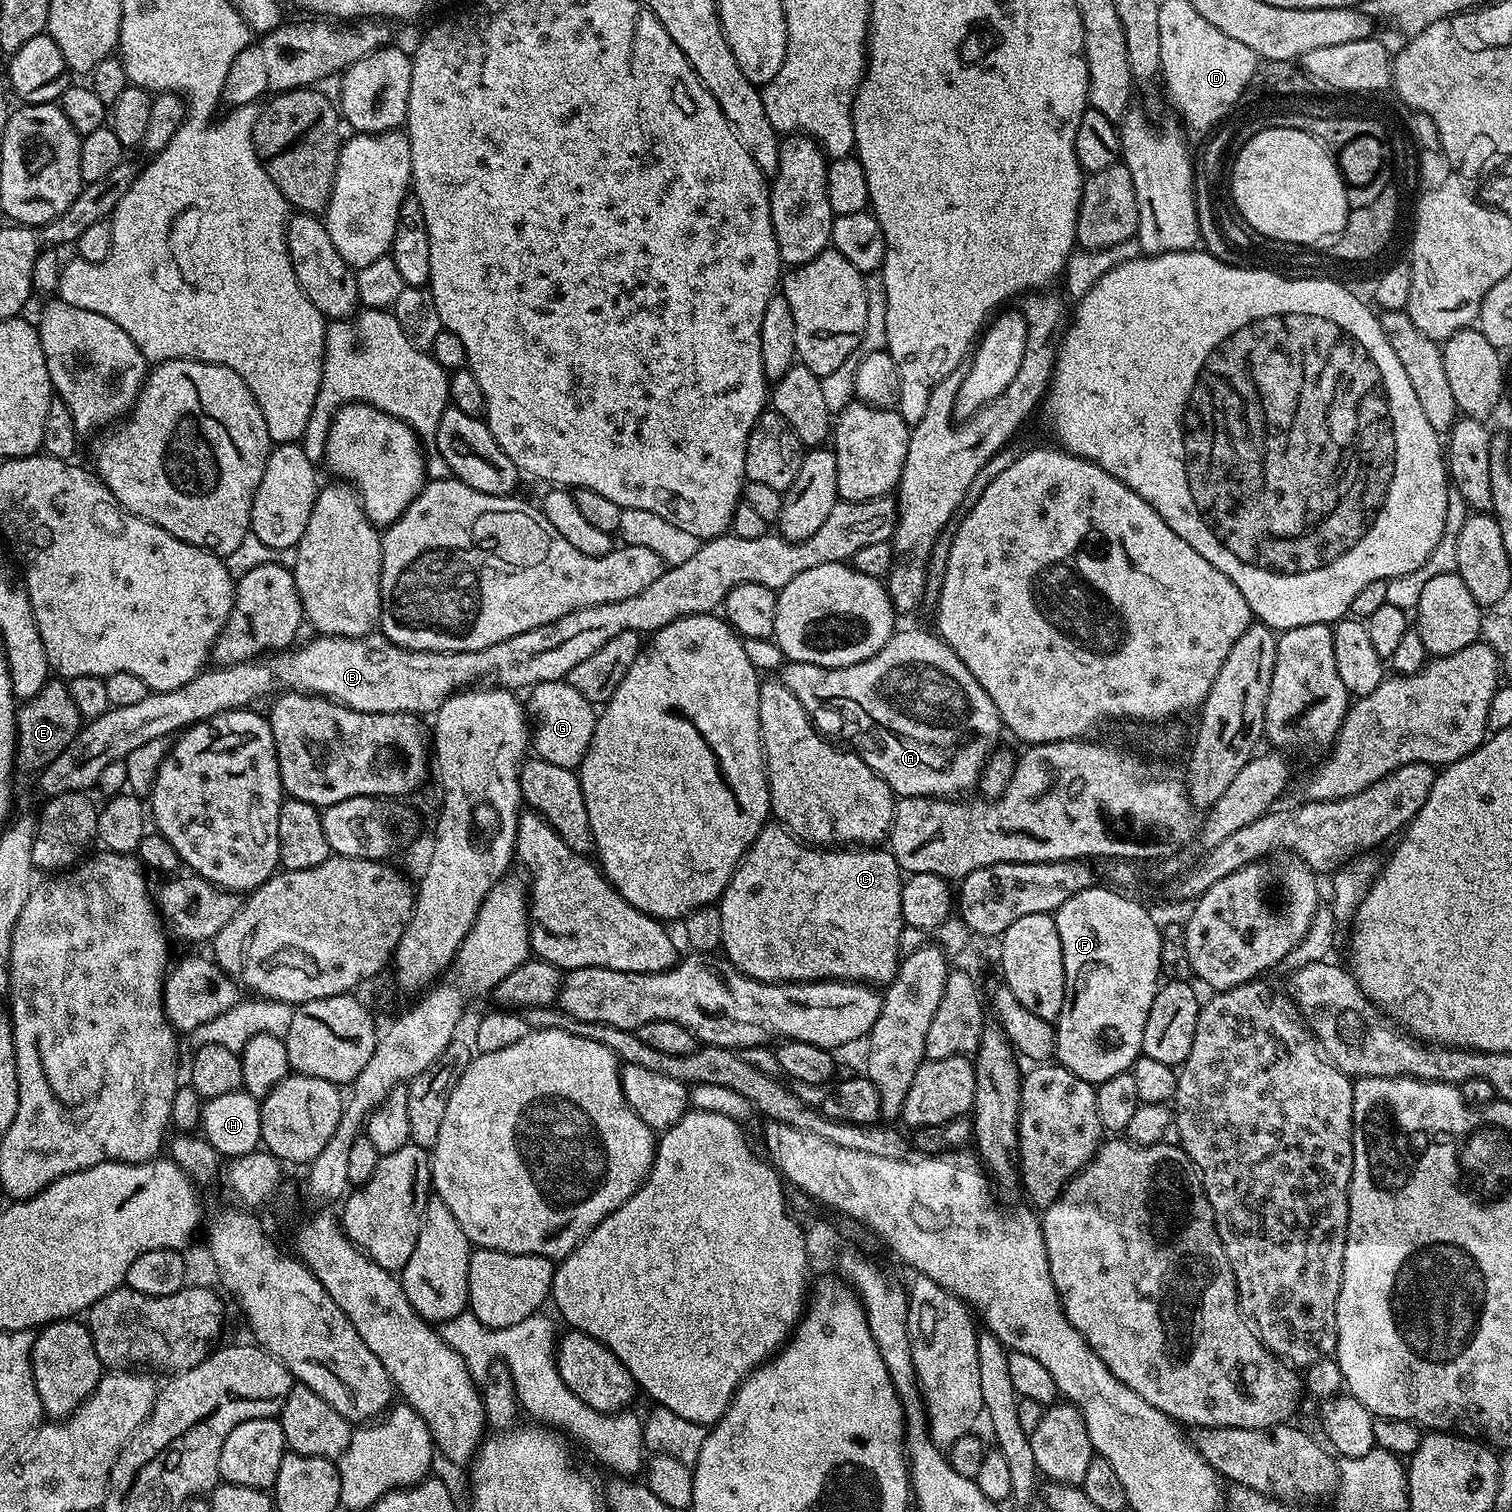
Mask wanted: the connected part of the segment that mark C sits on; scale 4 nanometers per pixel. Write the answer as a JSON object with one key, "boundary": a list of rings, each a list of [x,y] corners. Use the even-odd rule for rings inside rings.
{"boundary":[[[765,823],[734,870],[718,901],[722,918],[722,952],[750,978],[767,984],[813,980],[850,980],[887,986],[896,977],[902,953],[902,869],[891,851],[829,850],[797,840],[783,824]]]}

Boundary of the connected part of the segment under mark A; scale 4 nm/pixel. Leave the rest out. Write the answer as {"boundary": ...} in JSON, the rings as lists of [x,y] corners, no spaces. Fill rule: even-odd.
{"boundary":[[[897,630],[878,654],[854,666],[827,668],[817,664],[788,662],[782,669],[782,679],[786,690],[790,690],[790,694],[794,694],[794,698],[798,698],[809,713],[816,714],[819,708],[837,708],[850,723],[856,724],[868,747],[862,752],[864,761],[900,798],[952,798],[964,794],[960,792],[967,788],[975,789],[989,755],[1001,743],[1002,721],[990,694],[978,686],[974,674],[966,670],[962,658],[958,658],[946,641],[932,630]]]}

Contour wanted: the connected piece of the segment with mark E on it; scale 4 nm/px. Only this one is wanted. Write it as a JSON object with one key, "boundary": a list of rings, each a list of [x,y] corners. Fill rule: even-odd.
{"boundary":[[[60,678],[49,679],[35,697],[23,701],[16,709],[15,767],[43,770],[70,746],[81,727],[82,717],[78,714],[78,706],[74,706],[74,698],[70,698],[67,683]]]}

